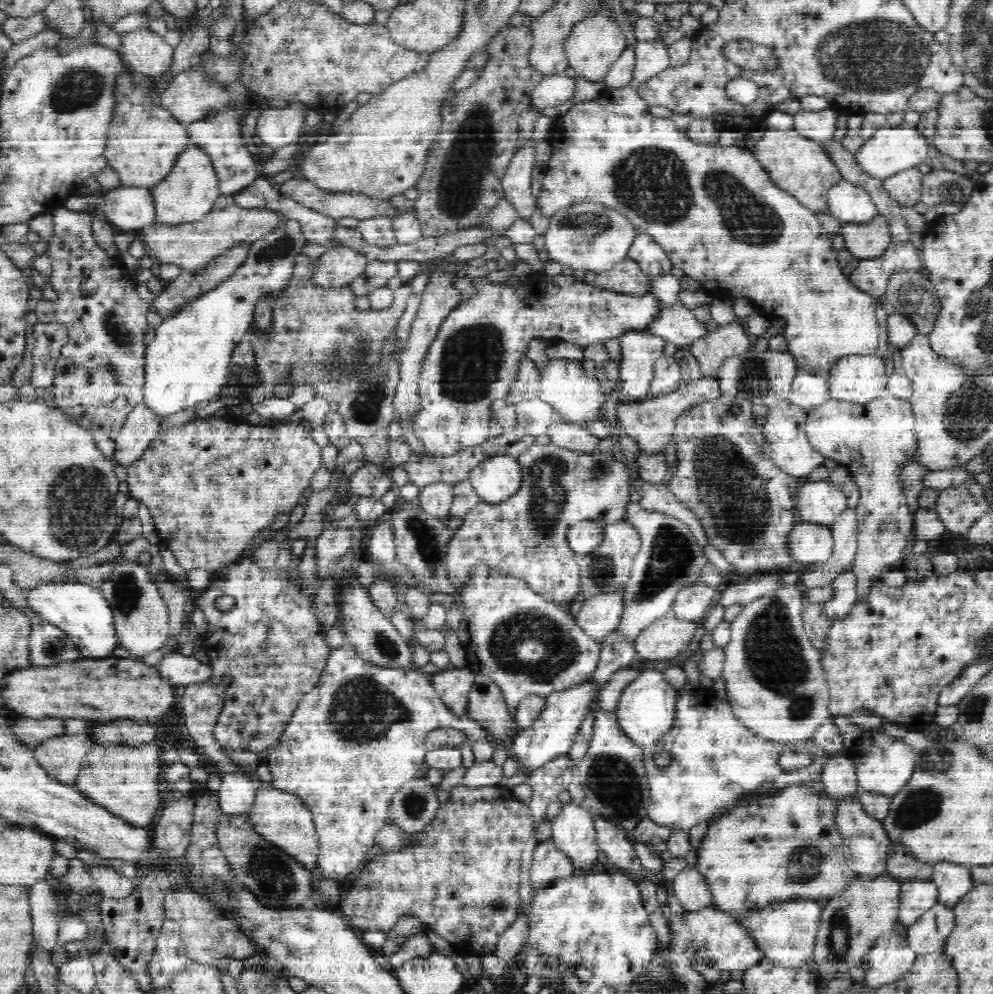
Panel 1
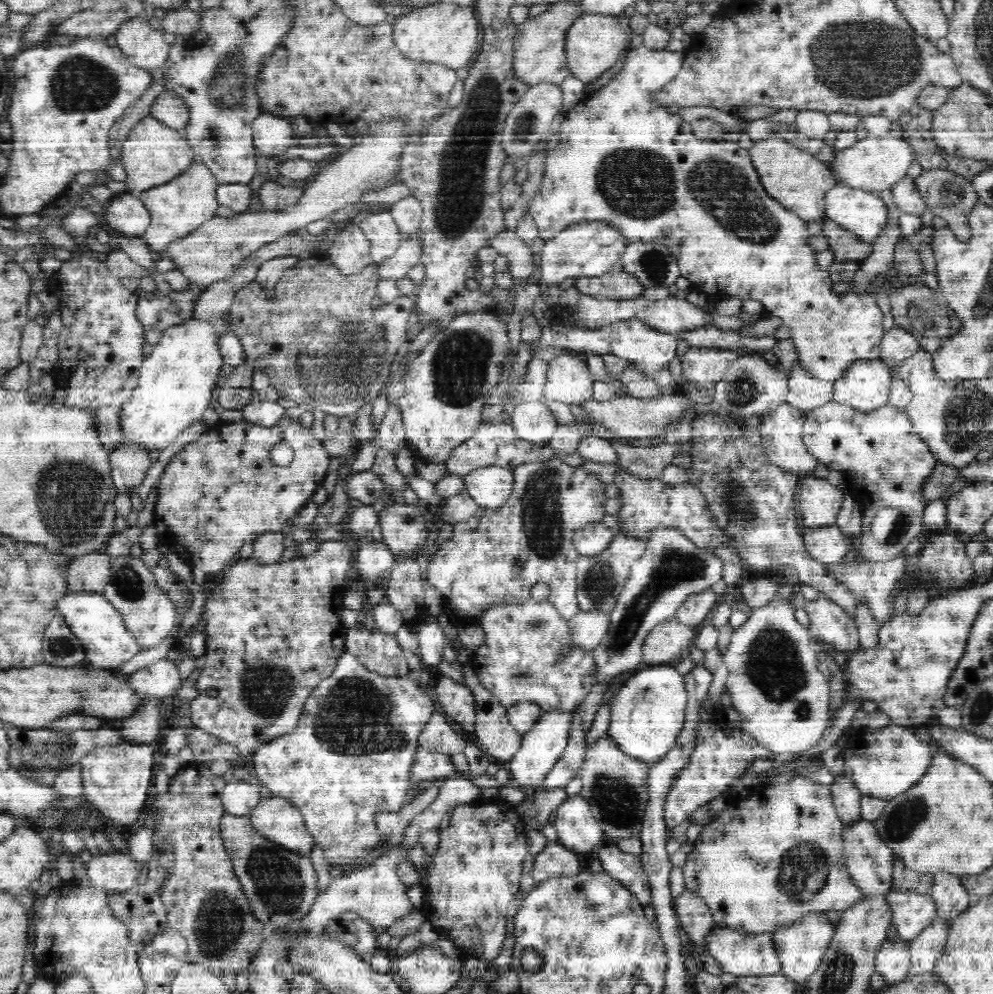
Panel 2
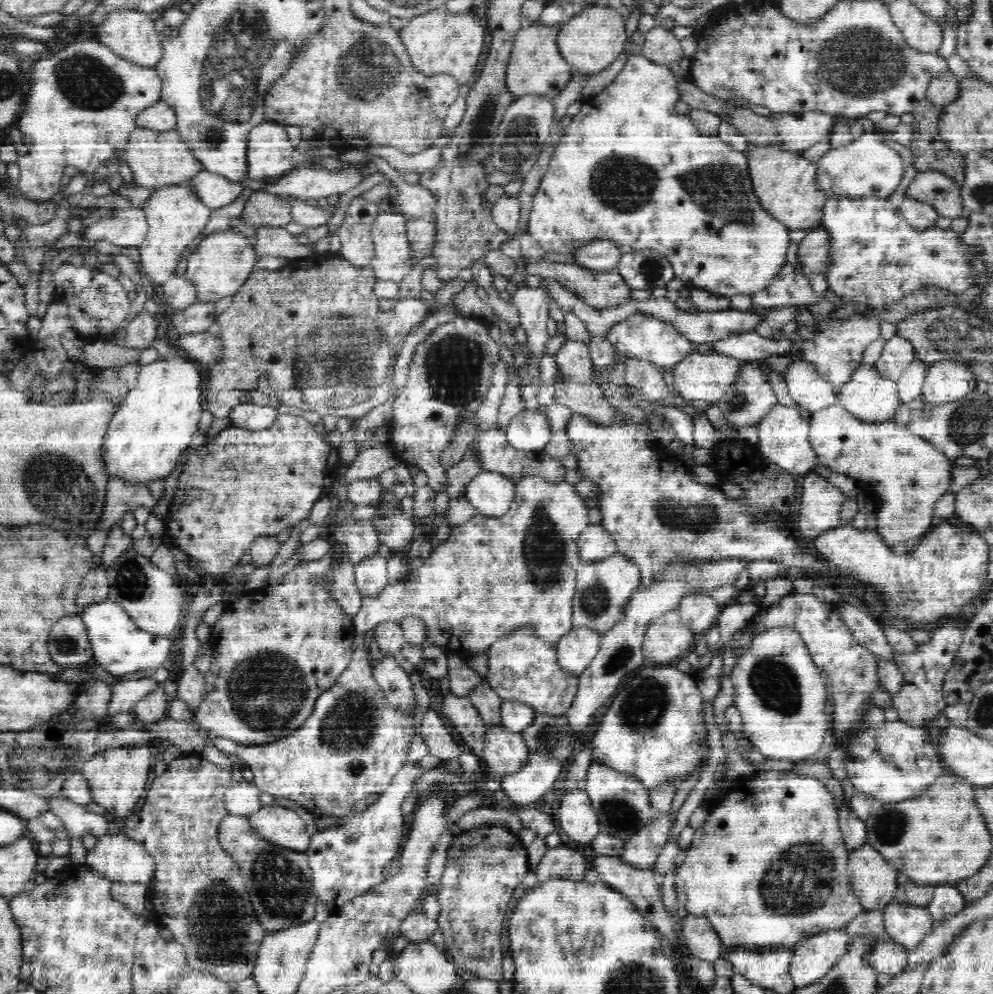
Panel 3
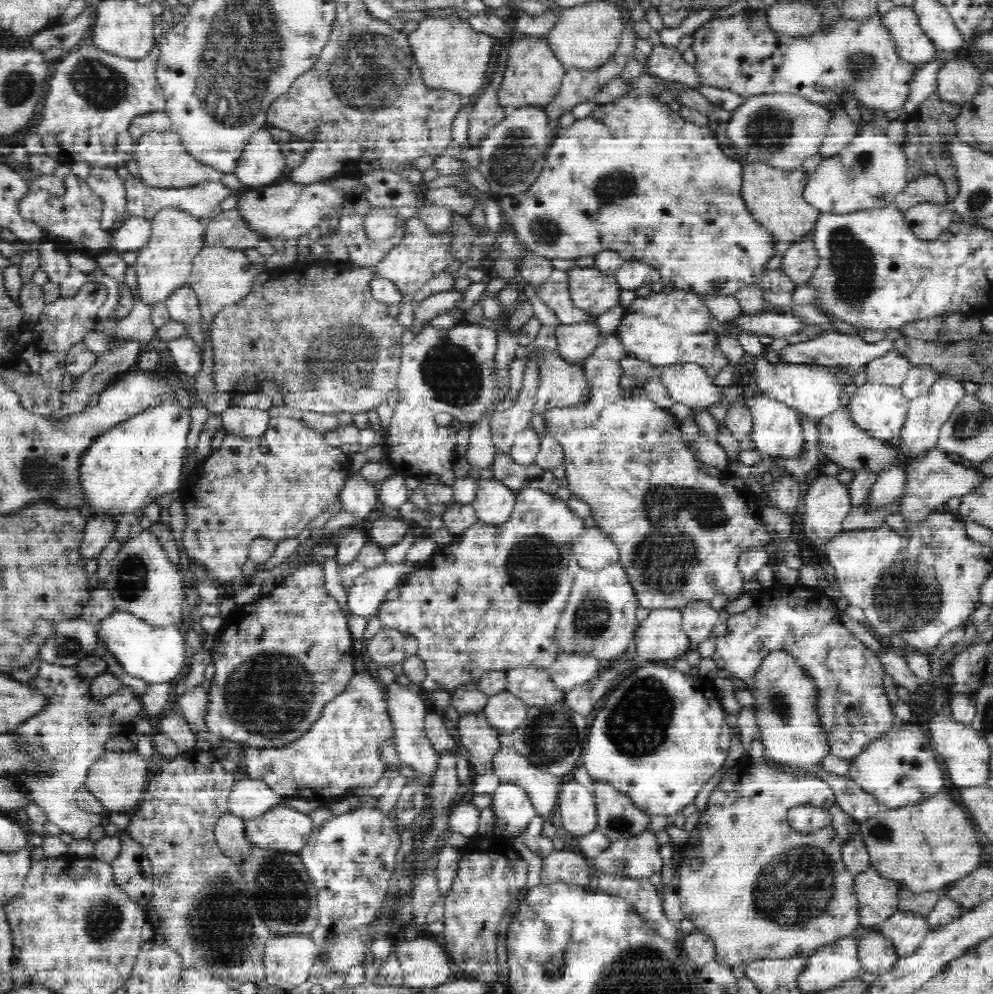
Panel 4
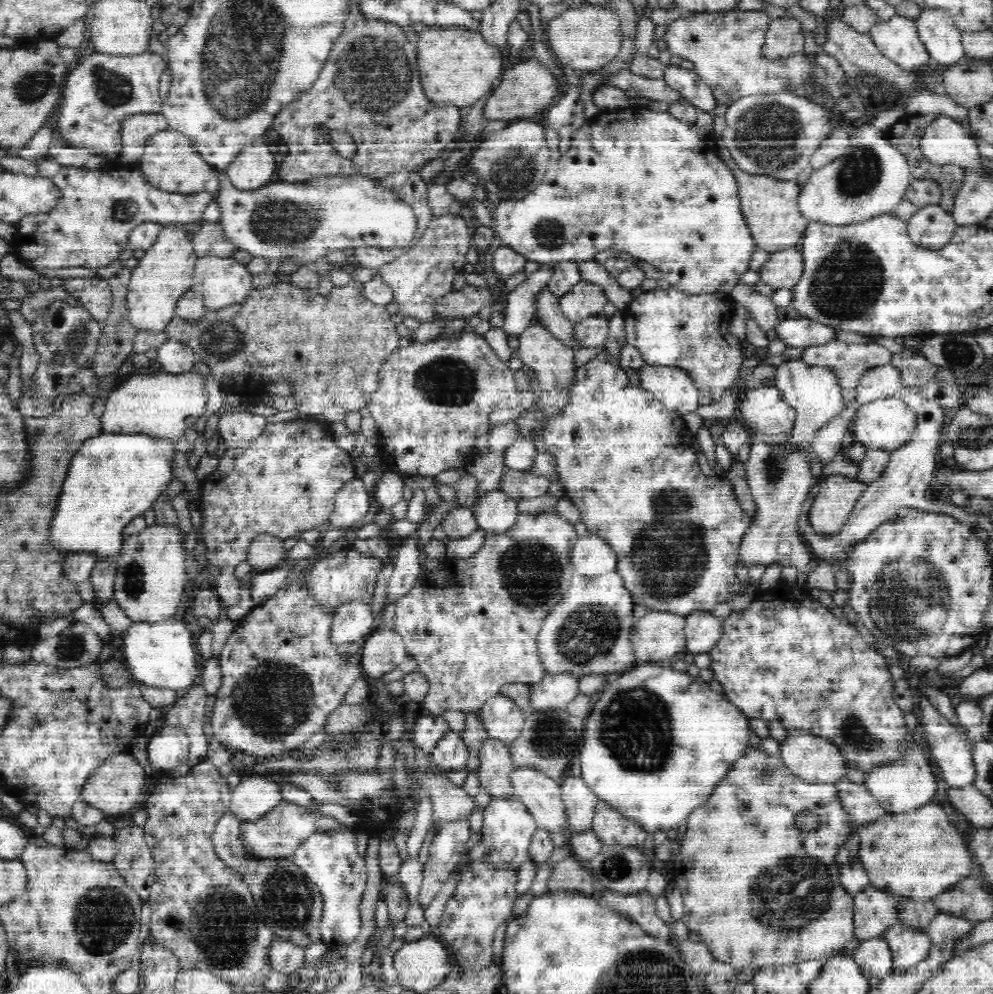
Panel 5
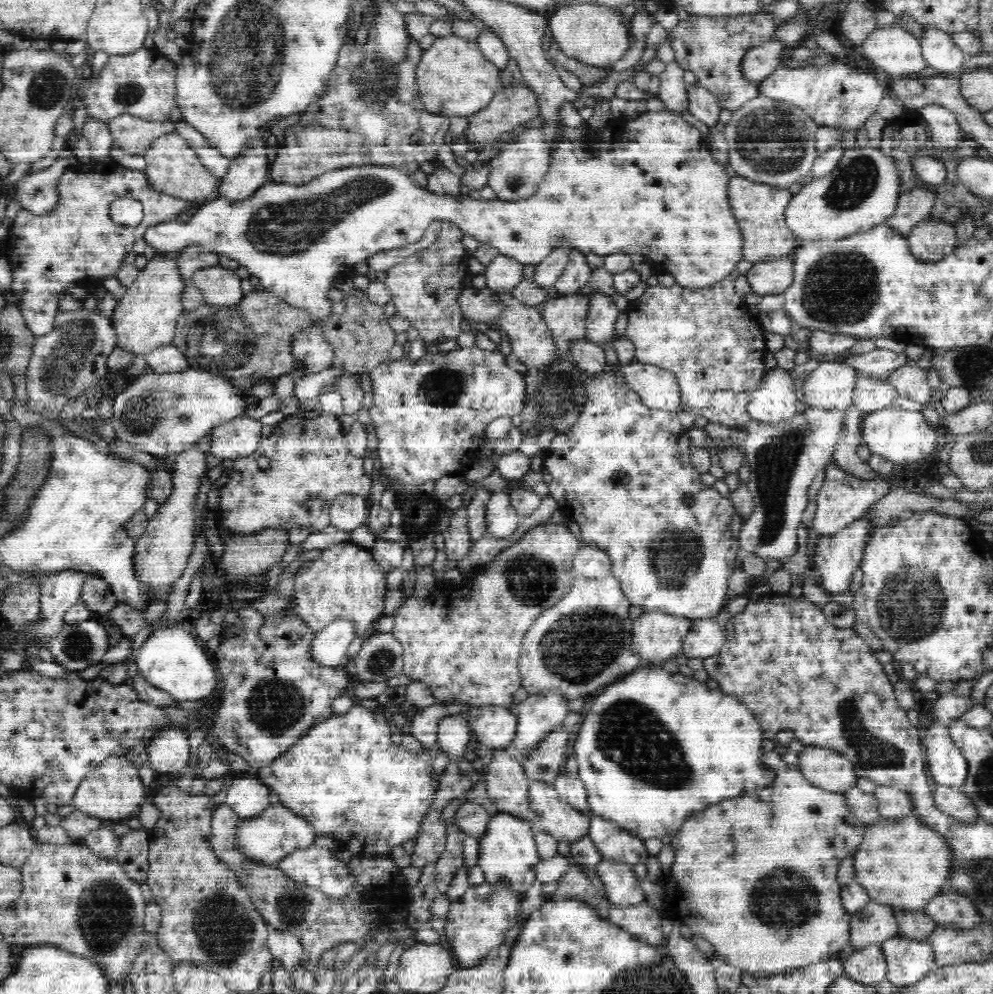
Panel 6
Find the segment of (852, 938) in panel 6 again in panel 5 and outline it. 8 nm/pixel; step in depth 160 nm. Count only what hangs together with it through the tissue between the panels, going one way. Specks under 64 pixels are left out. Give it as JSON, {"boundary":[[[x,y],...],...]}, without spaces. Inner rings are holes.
{"boundary":[[[869,883],[853,897],[855,937],[860,941],[883,936],[890,926],[897,924],[899,895]]]}

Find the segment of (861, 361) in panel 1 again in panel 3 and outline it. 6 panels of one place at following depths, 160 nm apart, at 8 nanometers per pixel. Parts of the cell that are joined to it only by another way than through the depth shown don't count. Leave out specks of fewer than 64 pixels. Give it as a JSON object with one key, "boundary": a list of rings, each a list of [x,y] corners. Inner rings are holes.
{"boundary":[[[860,364],[851,378],[837,389],[837,404],[866,422],[893,418],[900,400],[897,382],[882,375],[873,365]]]}

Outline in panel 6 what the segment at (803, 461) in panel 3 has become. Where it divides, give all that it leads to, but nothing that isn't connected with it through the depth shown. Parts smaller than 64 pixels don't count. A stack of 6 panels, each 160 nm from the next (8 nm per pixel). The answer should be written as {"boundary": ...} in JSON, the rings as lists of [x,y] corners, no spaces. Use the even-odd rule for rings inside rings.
{"boundary":[[[776,367],[766,371],[760,387],[751,392],[747,404],[752,419],[775,425],[792,418],[796,412],[796,391],[793,376],[786,370]]]}

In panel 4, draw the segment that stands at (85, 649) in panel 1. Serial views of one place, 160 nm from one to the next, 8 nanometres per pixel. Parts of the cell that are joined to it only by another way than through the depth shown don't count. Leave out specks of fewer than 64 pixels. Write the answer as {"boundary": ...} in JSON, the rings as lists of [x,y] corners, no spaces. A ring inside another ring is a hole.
{"boundary":[[[114,609],[97,623],[99,646],[130,676],[143,678],[148,683],[173,682],[187,663],[186,646],[180,629],[174,626],[152,628],[145,621],[124,610]]]}

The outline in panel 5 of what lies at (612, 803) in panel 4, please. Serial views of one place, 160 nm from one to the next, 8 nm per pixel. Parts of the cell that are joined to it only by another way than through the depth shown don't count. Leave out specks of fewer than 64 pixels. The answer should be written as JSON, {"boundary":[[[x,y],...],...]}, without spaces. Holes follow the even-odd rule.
{"boundary":[[[602,799],[597,802],[592,830],[602,838],[604,845],[643,845],[648,836],[648,831],[638,821],[628,818]]]}

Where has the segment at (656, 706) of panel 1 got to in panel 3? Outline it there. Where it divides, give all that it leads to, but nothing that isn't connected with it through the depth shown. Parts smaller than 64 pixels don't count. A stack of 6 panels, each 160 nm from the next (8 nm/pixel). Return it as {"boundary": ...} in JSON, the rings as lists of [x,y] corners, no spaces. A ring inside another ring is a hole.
{"boundary":[[[675,663],[658,668],[645,665],[636,671],[632,680],[612,697],[608,711],[595,732],[593,756],[603,758],[608,766],[616,770],[635,774],[648,789],[655,784],[664,783],[667,779],[686,778],[707,752],[707,744],[698,749],[694,743],[702,732],[705,736],[702,721],[703,700],[697,682],[694,681],[692,674],[682,673],[674,666]]]}

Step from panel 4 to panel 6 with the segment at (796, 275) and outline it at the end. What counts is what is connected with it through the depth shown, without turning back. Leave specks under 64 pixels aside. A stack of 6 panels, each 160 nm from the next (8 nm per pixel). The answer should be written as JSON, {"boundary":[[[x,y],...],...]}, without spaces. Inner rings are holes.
{"boundary":[[[791,255],[756,262],[745,276],[753,292],[760,295],[783,293],[792,284],[793,264]]]}

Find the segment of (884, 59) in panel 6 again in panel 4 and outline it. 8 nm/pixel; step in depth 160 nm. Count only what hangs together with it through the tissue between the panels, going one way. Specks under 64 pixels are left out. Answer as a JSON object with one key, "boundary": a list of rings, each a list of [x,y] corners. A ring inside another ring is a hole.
{"boundary":[[[894,6],[883,14],[883,23],[891,30],[904,60],[928,62],[934,58],[937,46],[925,33],[913,7]]]}

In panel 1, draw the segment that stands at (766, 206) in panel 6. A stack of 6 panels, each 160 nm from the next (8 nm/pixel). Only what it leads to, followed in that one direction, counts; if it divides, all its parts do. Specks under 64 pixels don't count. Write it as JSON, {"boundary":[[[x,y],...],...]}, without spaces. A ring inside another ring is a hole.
{"boundary":[[[766,129],[764,135],[757,140],[753,155],[761,162],[761,165],[771,174],[776,184],[797,198],[804,206],[817,212],[827,209],[828,193],[830,189],[843,179],[838,165],[831,159],[826,146],[817,140],[812,140],[800,134],[798,130]]]}

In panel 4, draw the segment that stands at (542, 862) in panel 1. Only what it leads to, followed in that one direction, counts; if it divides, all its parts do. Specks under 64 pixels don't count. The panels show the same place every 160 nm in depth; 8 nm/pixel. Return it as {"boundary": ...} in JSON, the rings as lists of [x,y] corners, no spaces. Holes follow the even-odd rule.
{"boundary":[[[553,850],[543,859],[541,882],[544,884],[562,881],[587,887],[594,875],[588,858],[572,850]]]}

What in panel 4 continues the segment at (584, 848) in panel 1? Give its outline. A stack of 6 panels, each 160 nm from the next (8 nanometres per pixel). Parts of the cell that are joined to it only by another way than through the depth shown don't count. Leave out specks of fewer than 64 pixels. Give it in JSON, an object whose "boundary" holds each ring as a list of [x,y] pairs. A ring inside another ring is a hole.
{"boundary":[[[574,780],[562,783],[557,802],[562,825],[570,836],[583,837],[598,828],[592,786],[585,788]]]}

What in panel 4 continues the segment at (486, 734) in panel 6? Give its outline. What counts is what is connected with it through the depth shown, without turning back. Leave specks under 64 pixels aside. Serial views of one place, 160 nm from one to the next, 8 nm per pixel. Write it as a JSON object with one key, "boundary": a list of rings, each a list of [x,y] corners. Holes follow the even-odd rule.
{"boundary":[[[505,690],[488,696],[484,713],[488,722],[502,732],[516,731],[527,717],[528,706]]]}

